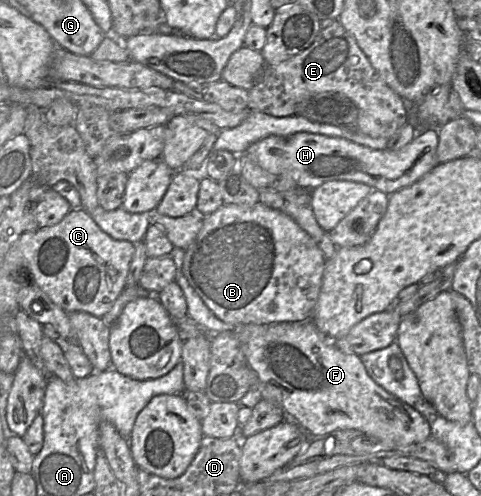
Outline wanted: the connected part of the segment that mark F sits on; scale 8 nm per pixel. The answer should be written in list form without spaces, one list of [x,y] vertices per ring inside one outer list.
[[[311,320],[269,324],[241,324],[232,328],[239,339],[249,366],[261,383],[279,390],[286,419],[295,421],[312,438],[320,438],[337,430],[355,429],[382,443],[407,446],[431,436],[428,421],[414,408],[390,394],[368,375],[361,358],[344,353],[325,338]]]

